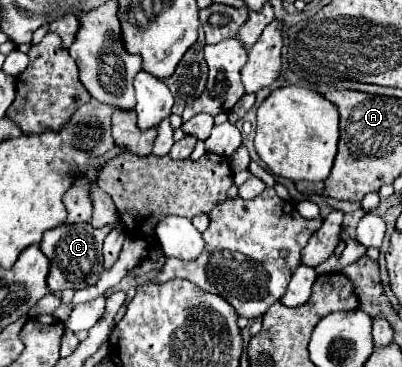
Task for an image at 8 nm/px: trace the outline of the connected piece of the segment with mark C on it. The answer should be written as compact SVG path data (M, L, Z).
M83 222L83 224L61 224L53 230L47 230L39 246L51 262L49 276L47 276L49 290L61 292L67 288L81 290L81 288L95 286L103 272L103 240L111 232L111 228L113 226L103 226L97 230L91 228L89 222Z

